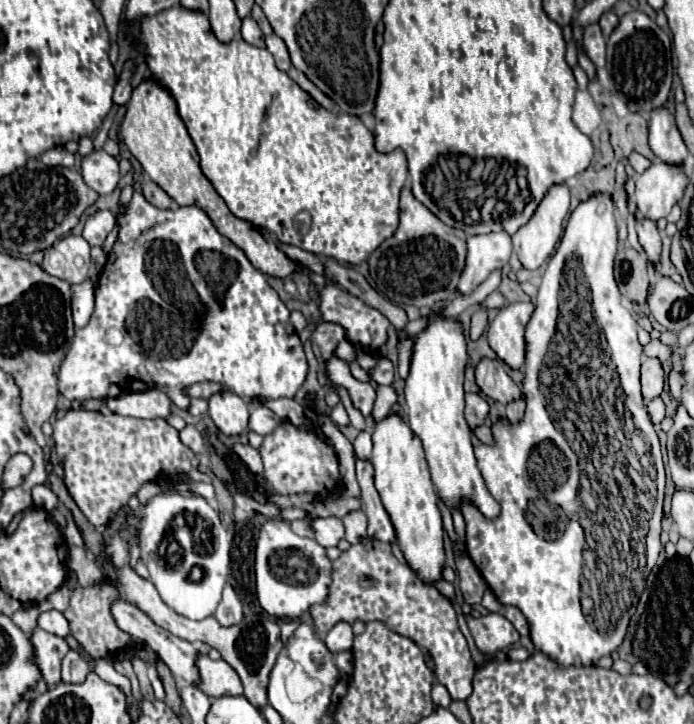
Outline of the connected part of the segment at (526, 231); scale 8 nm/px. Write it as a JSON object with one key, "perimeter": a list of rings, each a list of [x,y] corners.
{"perimeter":[[[552,187],[552,191],[548,191],[548,195],[542,199],[540,207],[536,209],[536,215],[518,229],[518,233],[512,237],[514,243],[514,251],[522,263],[524,269],[538,269],[542,263],[546,263],[554,251],[556,245],[562,239],[564,233],[564,217],[570,211],[570,191],[568,187]]]}

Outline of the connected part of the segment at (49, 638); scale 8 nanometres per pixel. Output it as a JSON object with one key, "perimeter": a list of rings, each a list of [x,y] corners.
{"perimeter":[[[40,627],[34,629],[34,633],[30,635],[32,647],[34,647],[34,663],[40,669],[42,679],[46,681],[48,687],[54,687],[56,683],[60,683],[60,663],[62,657],[68,653],[68,645],[62,637],[52,635]]]}

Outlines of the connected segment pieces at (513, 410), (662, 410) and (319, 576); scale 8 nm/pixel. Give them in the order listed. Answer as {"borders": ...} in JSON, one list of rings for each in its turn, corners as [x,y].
{"borders":[[[[524,399],[510,401],[510,403],[506,405],[506,417],[508,417],[510,421],[520,421],[520,419],[522,419],[522,415],[524,415],[524,407],[526,407]]],[[[656,397],[648,403],[648,415],[650,415],[654,425],[658,425],[666,417],[666,407],[664,407],[664,401],[660,397]]],[[[274,519],[260,527],[256,539],[254,569],[256,597],[264,611],[274,617],[298,619],[314,603],[322,603],[328,595],[332,563],[324,555],[324,547],[314,539],[292,533],[289,521]]]]}

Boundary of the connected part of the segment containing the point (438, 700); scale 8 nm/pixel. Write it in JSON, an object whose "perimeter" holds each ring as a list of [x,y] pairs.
{"perimeter":[[[436,681],[434,687],[432,687],[432,701],[434,701],[438,707],[448,707],[448,705],[452,703],[446,687],[444,687],[442,683],[438,683],[438,681]]]}

